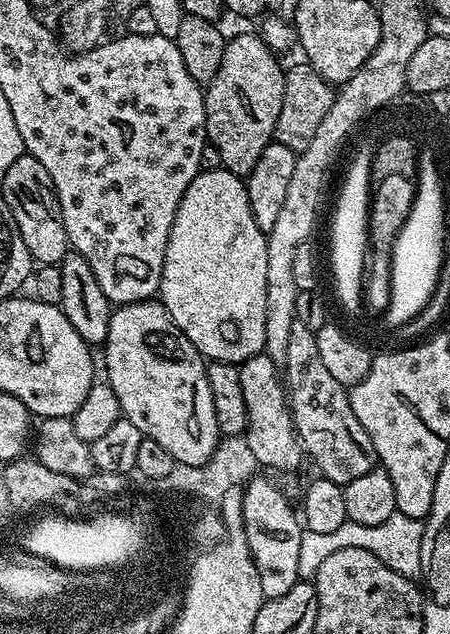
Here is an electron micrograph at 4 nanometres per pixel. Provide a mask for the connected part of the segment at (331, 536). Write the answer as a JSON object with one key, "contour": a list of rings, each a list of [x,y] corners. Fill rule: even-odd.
{"contour":[[[399,513],[383,520],[383,524],[374,526],[364,526],[346,520],[343,524],[339,524],[339,528],[335,528],[335,532],[305,530],[300,535],[299,572],[302,579],[312,579],[317,573],[319,564],[323,564],[323,560],[327,560],[327,556],[331,556],[331,552],[340,552],[343,548],[363,548],[367,552],[371,552],[371,556],[379,556],[379,560],[383,560],[383,564],[387,564],[387,568],[399,572],[399,576],[417,580],[423,574],[421,553],[423,552],[424,535],[425,523],[422,519],[403,516]]]}

